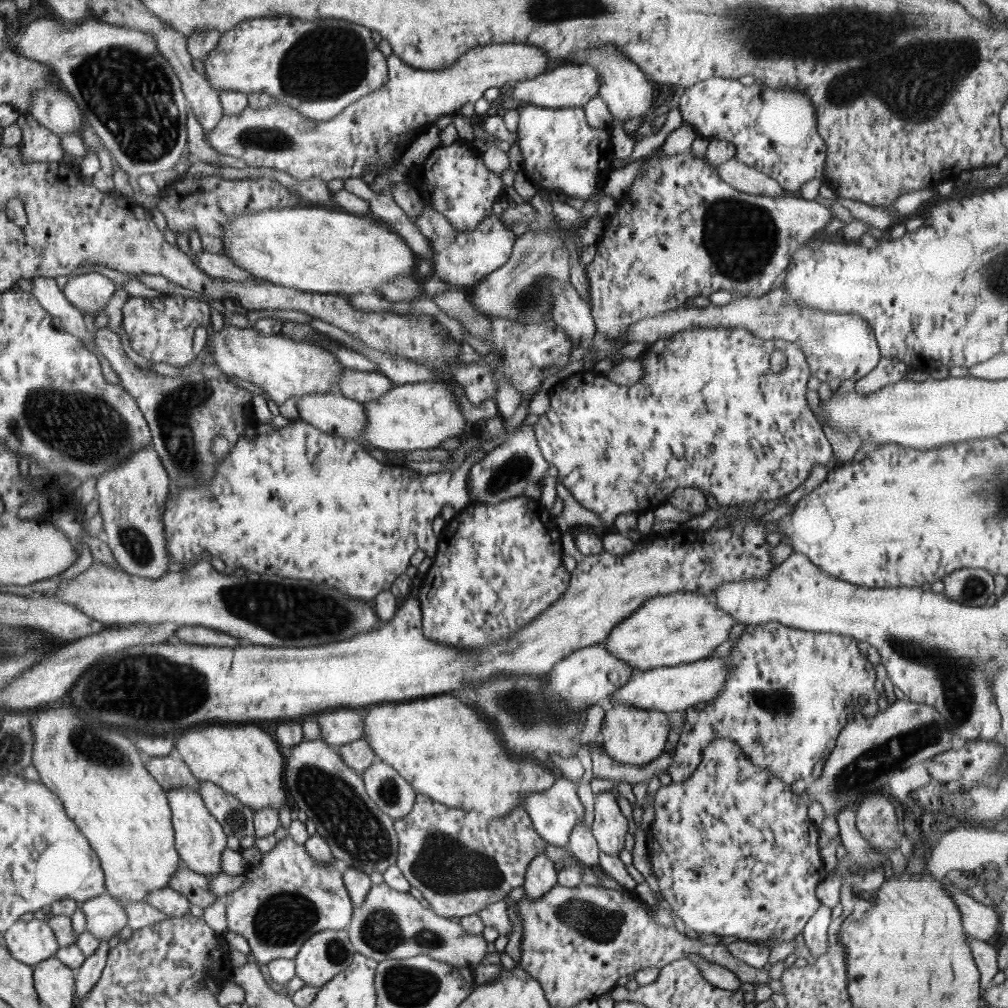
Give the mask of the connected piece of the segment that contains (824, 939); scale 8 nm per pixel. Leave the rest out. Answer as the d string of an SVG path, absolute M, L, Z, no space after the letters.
M820 906L803 928L805 944L815 960L829 949L830 914L830 907Z

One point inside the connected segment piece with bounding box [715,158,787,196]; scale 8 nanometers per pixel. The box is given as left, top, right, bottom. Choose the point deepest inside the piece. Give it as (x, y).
(746, 179)

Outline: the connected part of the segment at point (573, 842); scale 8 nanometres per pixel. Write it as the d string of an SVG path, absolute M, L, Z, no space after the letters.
M584 819L574 826L567 846L574 854L574 858L584 867L592 868L595 871L598 869L601 851L591 832L591 828L584 824Z

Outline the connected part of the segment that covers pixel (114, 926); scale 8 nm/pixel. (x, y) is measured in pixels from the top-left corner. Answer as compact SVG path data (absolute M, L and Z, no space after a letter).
M108 893L80 904L80 909L85 916L86 931L100 941L115 941L120 930L127 924L123 904Z

